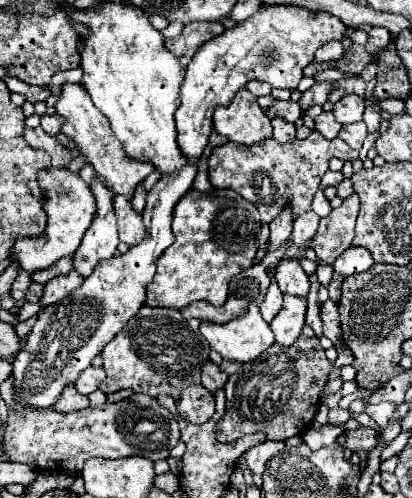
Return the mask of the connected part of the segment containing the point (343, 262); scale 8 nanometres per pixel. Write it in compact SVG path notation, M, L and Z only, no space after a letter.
M350 247L348 251L344 251L336 263L334 263L334 281L330 283L328 291L330 291L330 299L332 301L340 301L340 285L348 275L356 275L356 273L364 273L372 267L372 255L362 249L362 247Z

